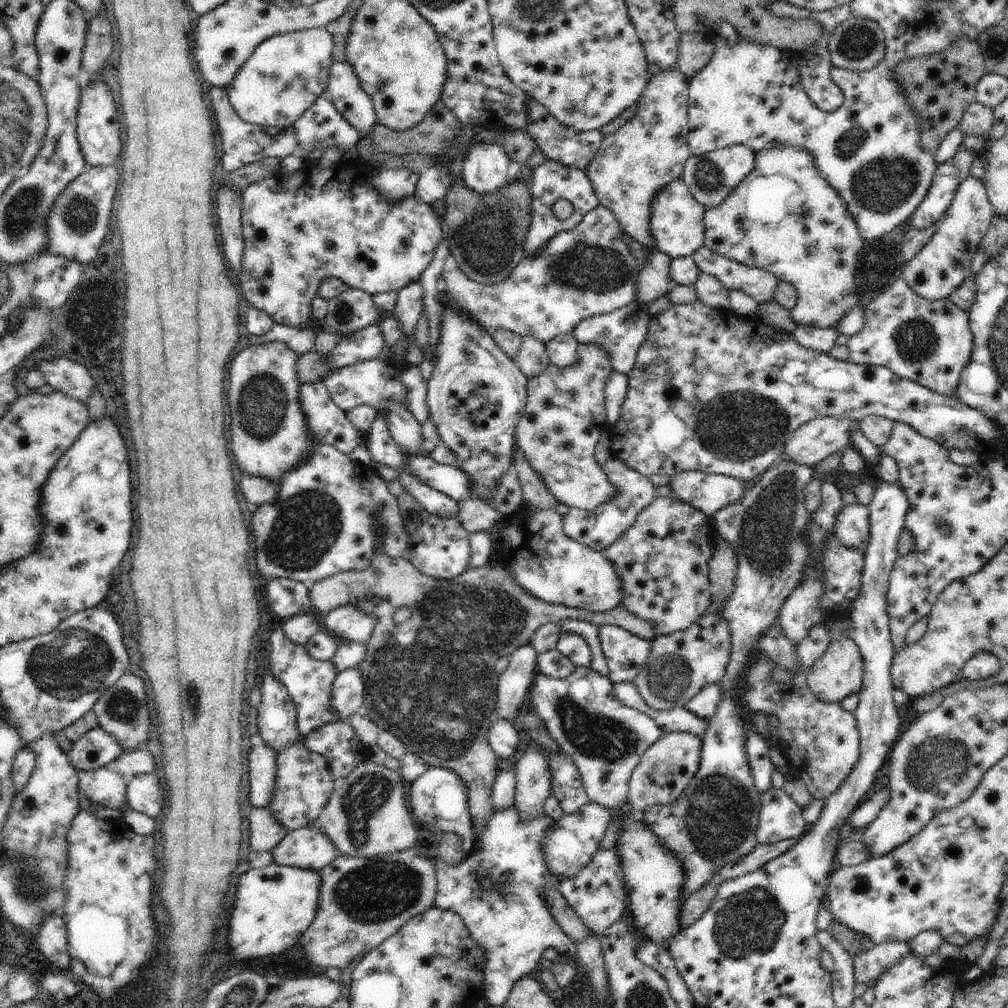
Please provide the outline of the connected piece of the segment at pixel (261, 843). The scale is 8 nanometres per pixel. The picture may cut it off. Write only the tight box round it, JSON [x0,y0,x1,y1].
[249,807,289,852]

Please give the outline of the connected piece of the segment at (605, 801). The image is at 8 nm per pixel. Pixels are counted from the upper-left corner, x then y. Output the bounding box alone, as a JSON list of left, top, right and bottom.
[529,666,663,811]

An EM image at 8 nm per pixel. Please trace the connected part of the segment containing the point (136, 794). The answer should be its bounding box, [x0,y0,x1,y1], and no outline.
[127,774,164,818]

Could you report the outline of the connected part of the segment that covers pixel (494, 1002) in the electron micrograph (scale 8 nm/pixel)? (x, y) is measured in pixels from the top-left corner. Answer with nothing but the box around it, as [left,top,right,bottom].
[435,807,577,1007]

